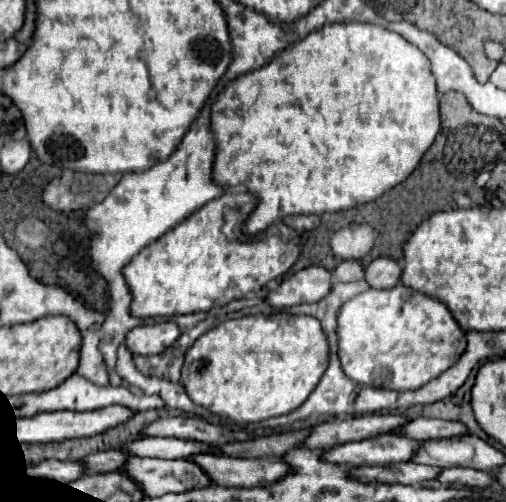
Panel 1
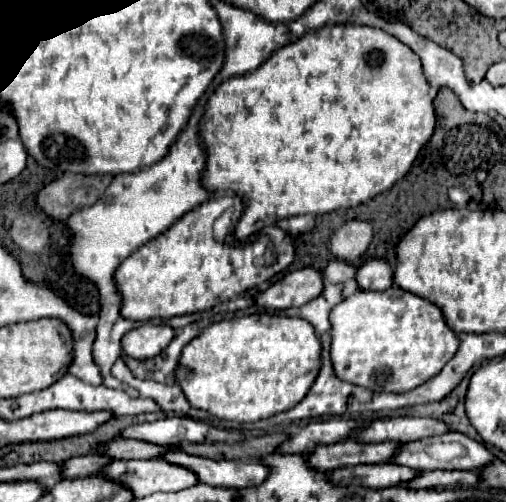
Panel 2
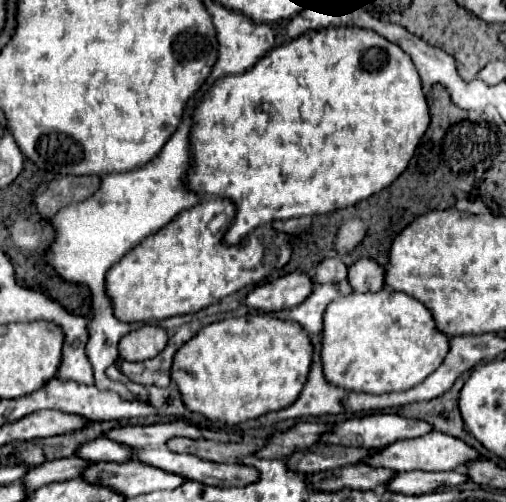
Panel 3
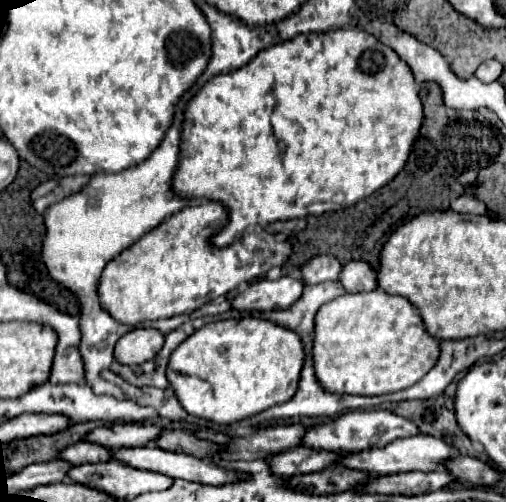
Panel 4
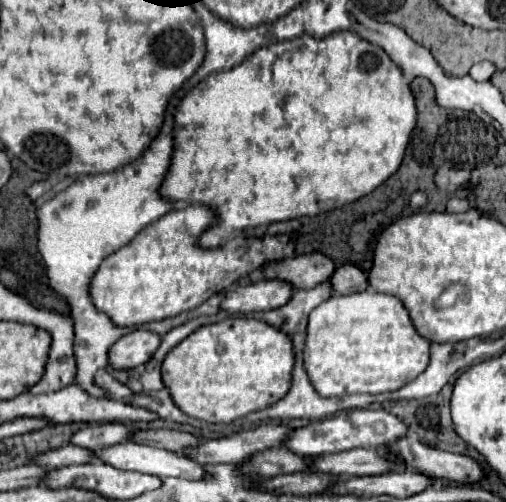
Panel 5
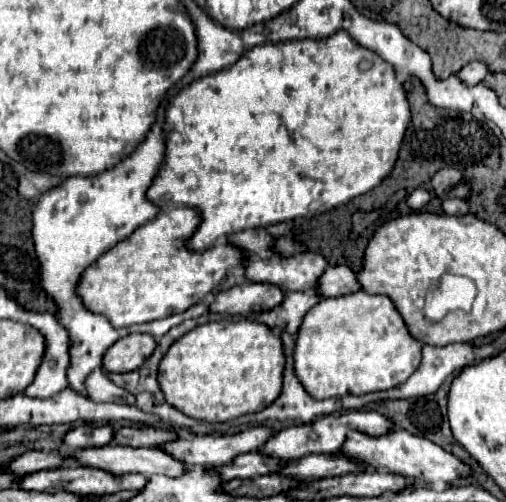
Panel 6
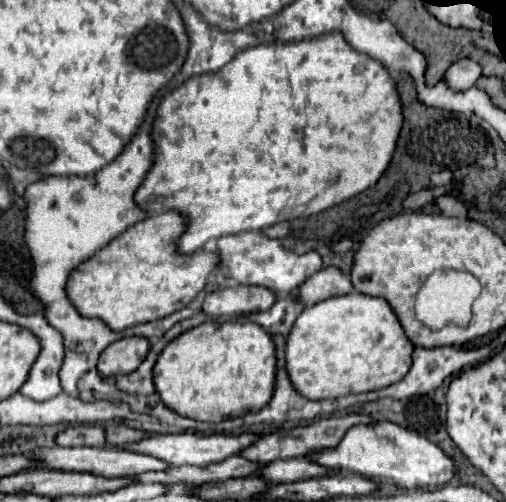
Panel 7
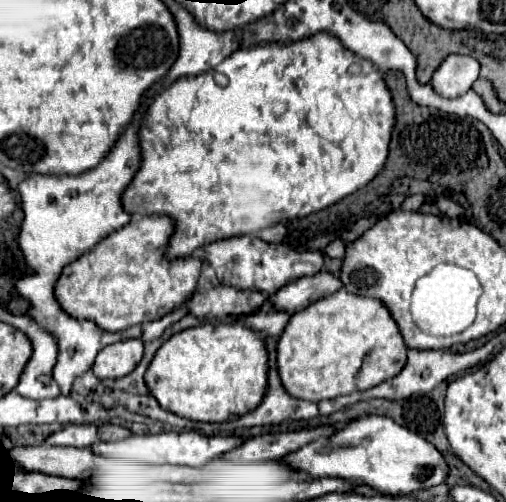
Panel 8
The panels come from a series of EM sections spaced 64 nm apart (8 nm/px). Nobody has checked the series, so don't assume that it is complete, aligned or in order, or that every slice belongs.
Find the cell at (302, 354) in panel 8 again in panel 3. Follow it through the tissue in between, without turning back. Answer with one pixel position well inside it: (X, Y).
(386, 342)

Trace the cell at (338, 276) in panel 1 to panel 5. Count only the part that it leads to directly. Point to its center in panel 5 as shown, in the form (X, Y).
(306, 272)

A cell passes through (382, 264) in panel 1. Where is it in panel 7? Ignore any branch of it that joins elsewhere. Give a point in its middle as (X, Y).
(331, 283)

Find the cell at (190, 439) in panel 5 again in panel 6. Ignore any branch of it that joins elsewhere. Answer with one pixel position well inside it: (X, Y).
(131, 437)

